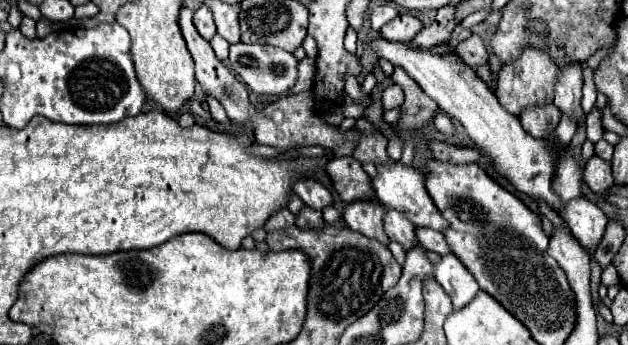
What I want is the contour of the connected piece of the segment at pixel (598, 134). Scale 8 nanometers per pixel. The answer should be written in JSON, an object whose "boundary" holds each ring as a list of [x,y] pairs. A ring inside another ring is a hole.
{"boundary":[[[594,106],[592,108],[592,112],[586,116],[586,134],[588,134],[588,140],[592,140],[594,144],[602,138],[602,134],[604,134],[604,130],[602,130],[602,126],[600,126],[600,110],[598,110],[598,106]]]}

